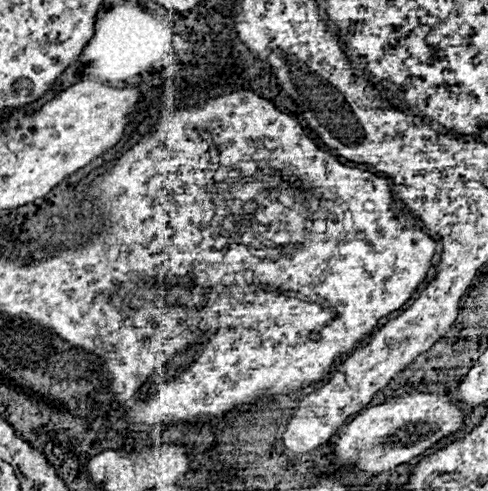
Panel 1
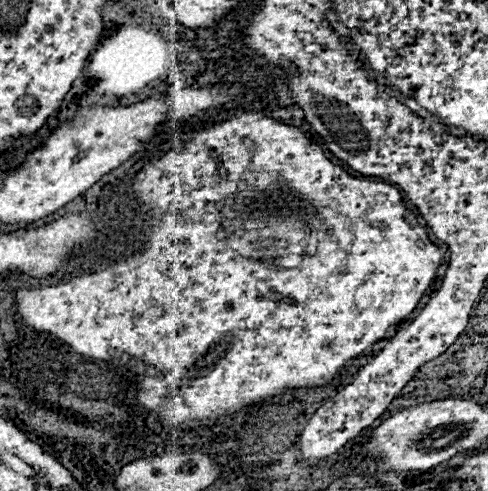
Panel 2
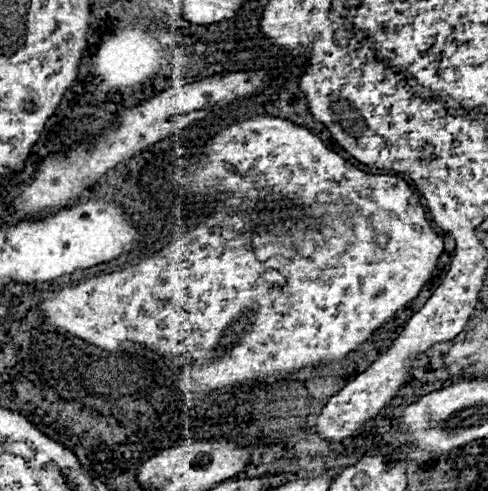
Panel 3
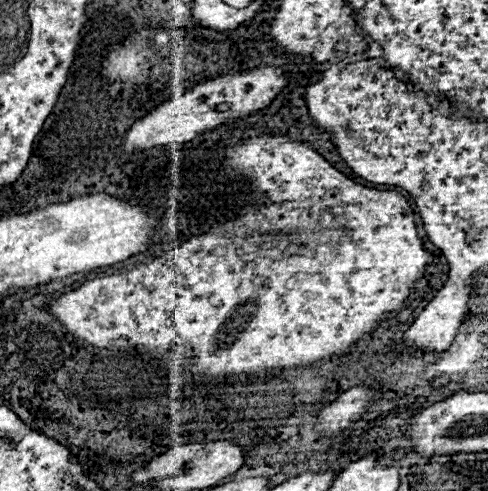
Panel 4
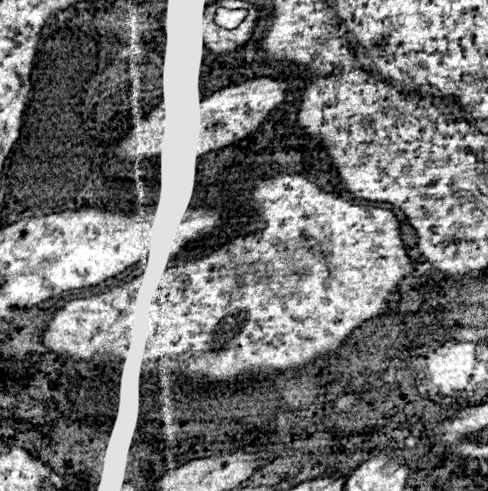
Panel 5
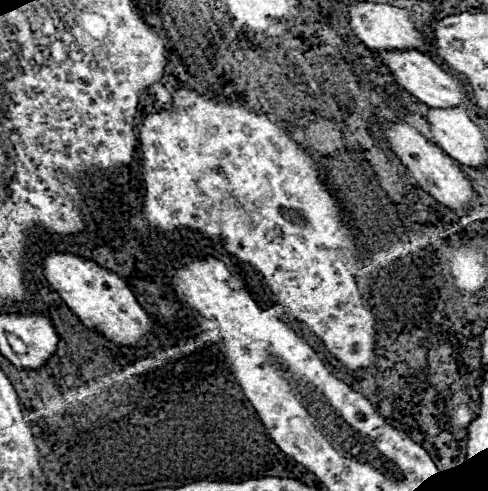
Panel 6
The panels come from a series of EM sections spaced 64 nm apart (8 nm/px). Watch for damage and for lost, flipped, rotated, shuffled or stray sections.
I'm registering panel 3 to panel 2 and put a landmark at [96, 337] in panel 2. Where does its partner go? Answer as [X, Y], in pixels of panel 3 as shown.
[106, 335]

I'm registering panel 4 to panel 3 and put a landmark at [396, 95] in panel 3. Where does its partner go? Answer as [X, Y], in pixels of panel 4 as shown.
[394, 107]

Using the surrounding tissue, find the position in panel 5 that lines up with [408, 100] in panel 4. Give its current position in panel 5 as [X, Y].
[395, 114]

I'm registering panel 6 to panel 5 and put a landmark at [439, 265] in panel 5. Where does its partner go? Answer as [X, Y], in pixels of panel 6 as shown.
[168, 57]

